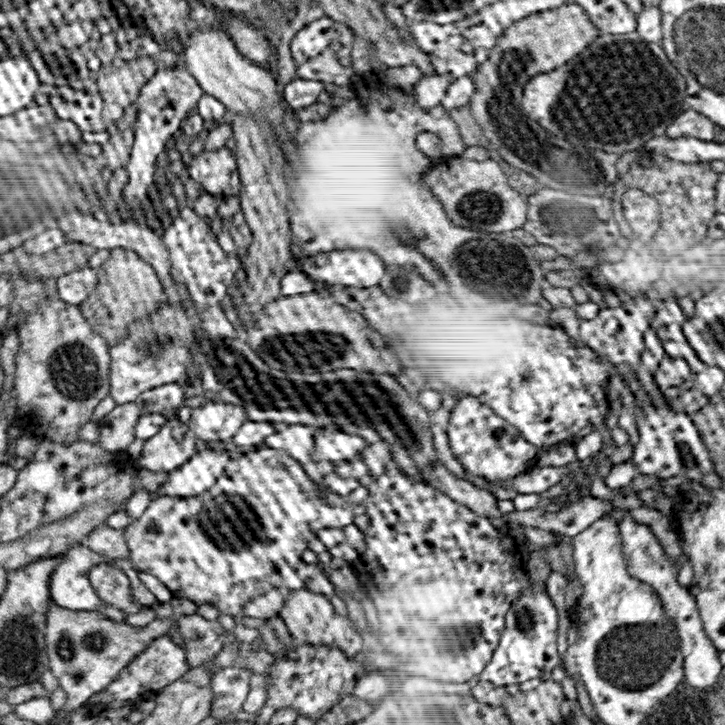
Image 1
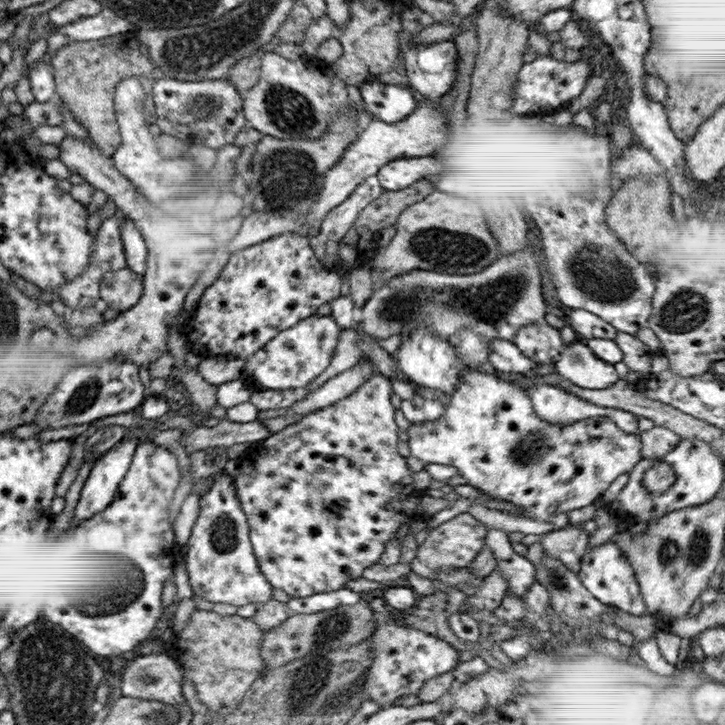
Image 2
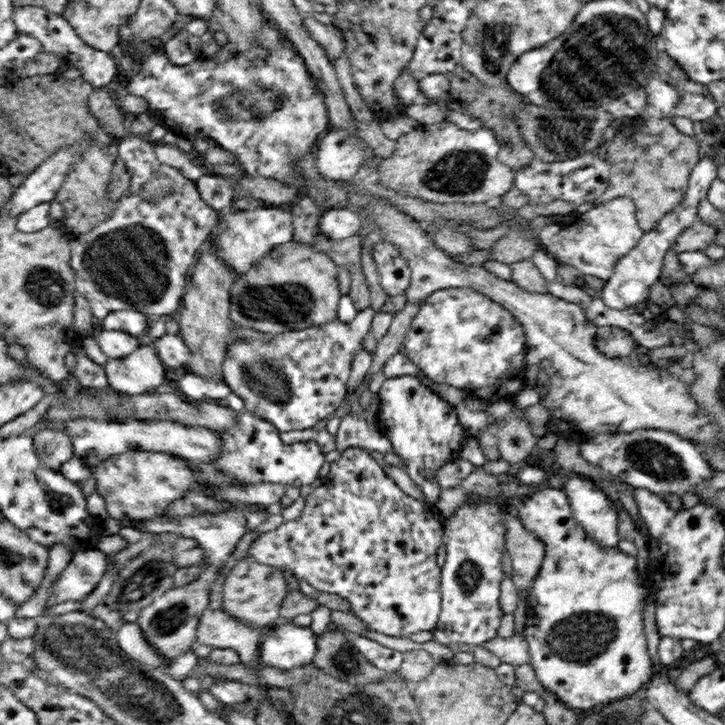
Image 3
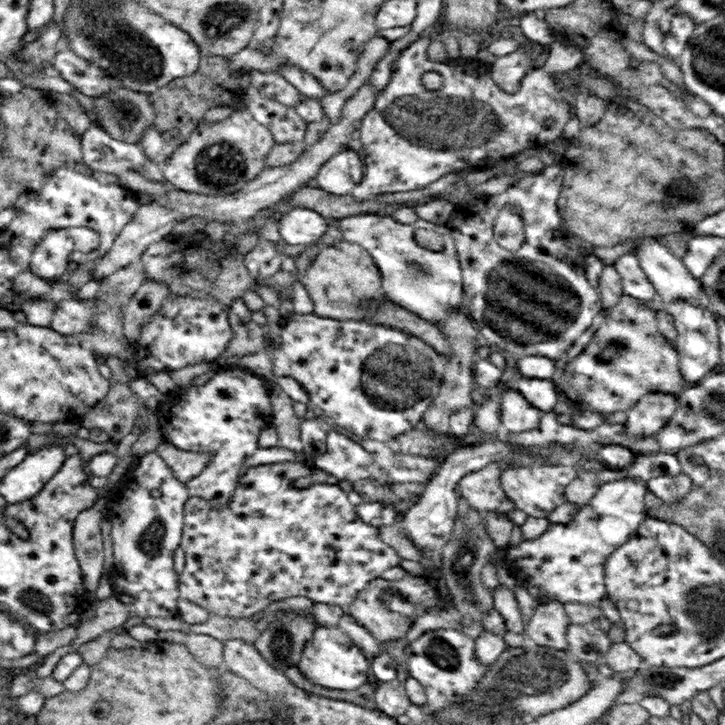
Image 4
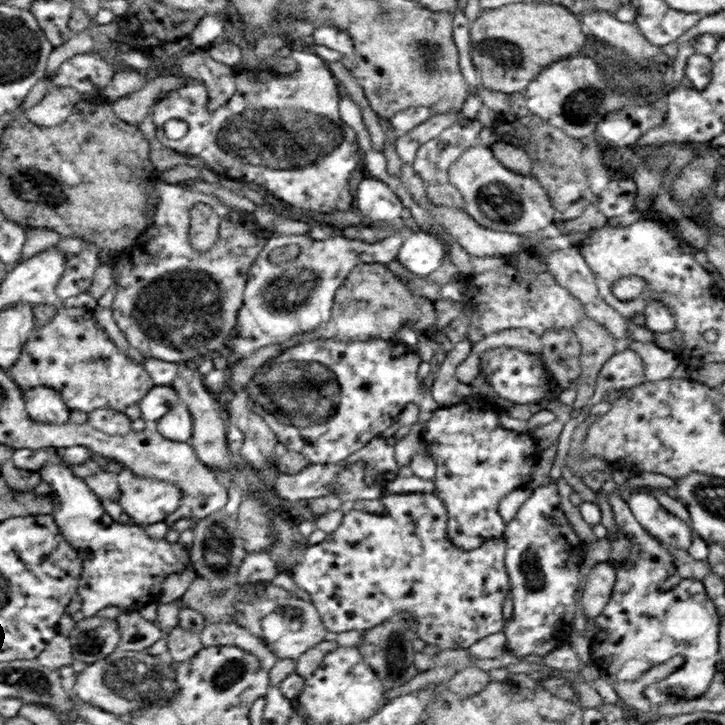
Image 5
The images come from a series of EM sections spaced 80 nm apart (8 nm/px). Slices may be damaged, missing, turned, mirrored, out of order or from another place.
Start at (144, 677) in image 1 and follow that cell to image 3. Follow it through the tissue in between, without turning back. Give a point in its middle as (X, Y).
(79, 580)

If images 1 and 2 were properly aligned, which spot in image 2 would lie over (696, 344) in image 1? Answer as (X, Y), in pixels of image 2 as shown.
(93, 261)

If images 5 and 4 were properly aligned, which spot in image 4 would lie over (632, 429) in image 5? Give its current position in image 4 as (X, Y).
(66, 380)

